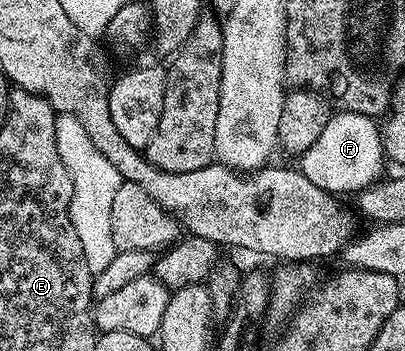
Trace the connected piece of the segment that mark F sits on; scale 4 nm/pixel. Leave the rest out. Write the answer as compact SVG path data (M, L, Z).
M336 111L330 115L327 127L319 134L319 138L301 154L300 160L299 170L324 192L332 192L336 196L343 196L343 193L349 192L350 194L359 193L376 183L383 174L381 170L383 162L385 163L385 155L381 142L380 127L374 117L355 114L354 112Z

